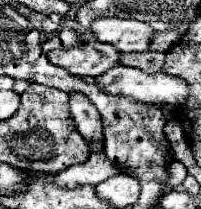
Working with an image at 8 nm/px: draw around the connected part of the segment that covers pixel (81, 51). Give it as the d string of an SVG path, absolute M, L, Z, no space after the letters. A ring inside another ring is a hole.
M66 18L64 24L74 28L82 36L84 44L78 48L60 48L48 52L48 60L52 64L68 70L74 76L92 76L92 78L104 74L108 68L118 64L120 54L116 52L116 48L92 40L92 34L86 28L80 28L80 24L76 24L74 18Z

